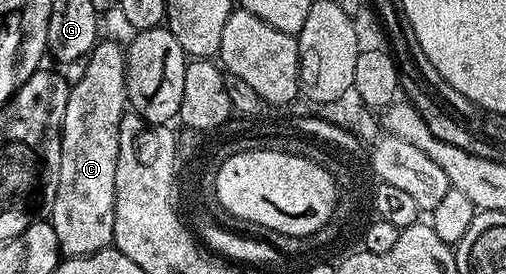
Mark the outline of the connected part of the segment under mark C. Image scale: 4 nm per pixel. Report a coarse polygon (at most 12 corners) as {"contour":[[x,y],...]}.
{"contour":[[123,43],[70,87],[48,215],[79,258],[114,240]]}

